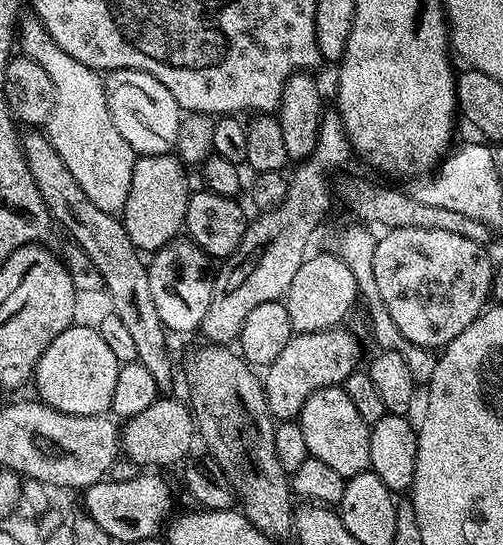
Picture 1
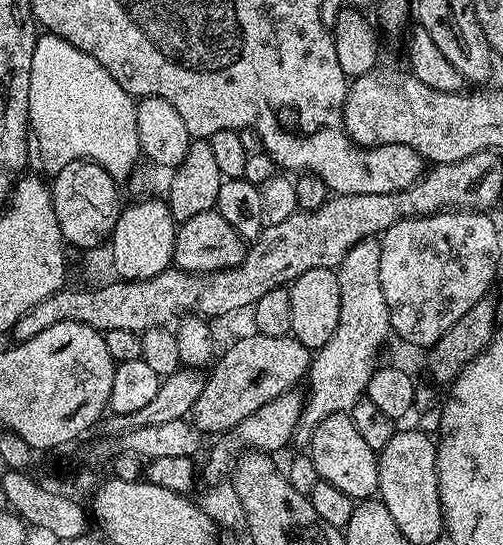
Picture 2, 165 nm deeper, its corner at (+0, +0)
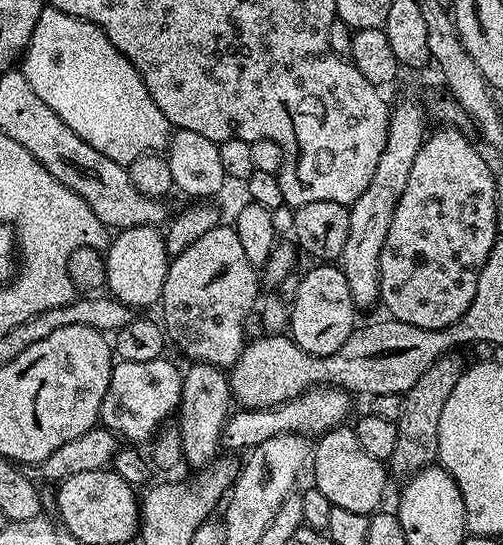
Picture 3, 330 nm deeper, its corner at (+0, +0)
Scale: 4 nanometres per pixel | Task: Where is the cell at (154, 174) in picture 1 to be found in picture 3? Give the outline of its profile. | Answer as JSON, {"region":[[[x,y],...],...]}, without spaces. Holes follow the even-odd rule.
{"region":[[[156,226],[122,228],[111,237],[104,256],[105,278],[107,291],[115,300],[121,300],[133,310],[148,308],[151,304],[153,307],[159,301],[170,263],[165,239],[165,233]]]}

